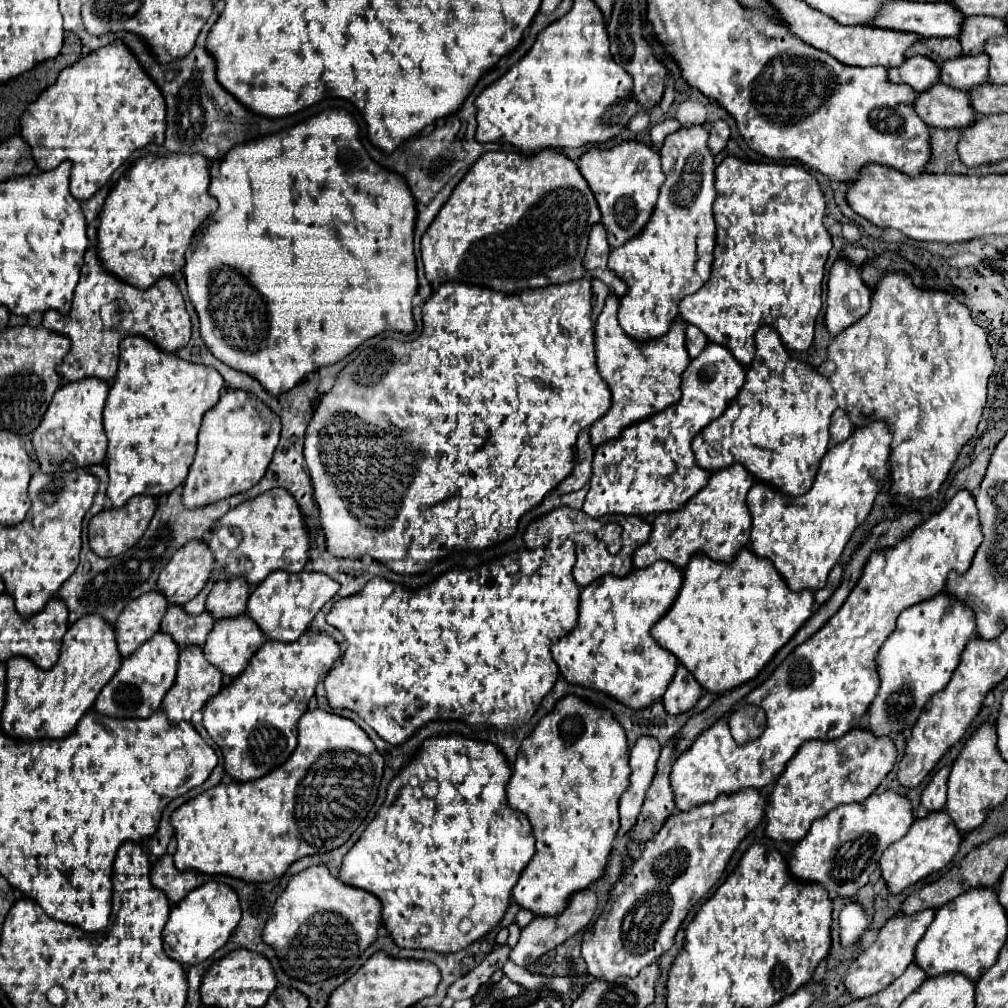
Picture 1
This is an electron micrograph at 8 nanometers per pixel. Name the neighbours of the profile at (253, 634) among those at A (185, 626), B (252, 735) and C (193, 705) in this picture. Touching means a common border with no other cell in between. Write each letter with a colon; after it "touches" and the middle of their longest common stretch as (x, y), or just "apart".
A: touches (208, 633)
B: touches (248, 662)
C: touches (212, 664)

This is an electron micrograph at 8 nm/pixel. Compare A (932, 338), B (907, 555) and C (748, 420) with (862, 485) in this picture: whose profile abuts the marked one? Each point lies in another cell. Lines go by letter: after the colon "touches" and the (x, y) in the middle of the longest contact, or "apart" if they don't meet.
A: touches (890, 443)
B: apart
C: touches (806, 491)

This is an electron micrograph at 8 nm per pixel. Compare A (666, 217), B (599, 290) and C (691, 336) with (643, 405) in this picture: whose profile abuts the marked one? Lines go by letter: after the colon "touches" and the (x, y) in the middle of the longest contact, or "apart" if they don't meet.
A: touches (633, 338)
B: touches (602, 309)
C: touches (684, 342)

